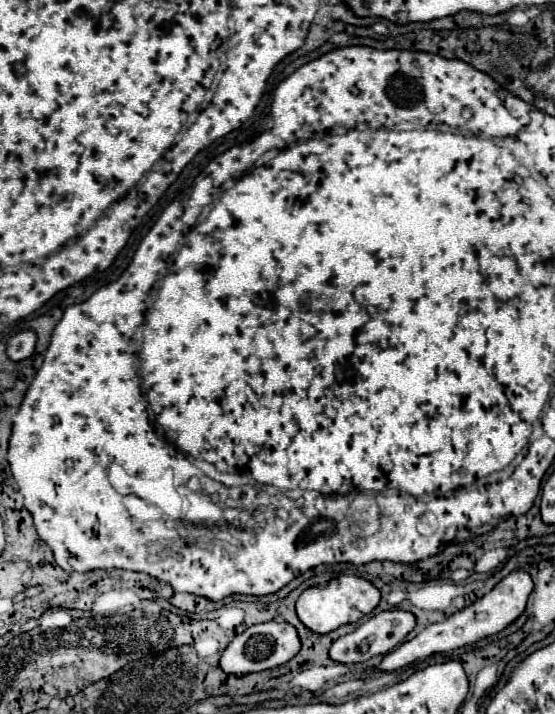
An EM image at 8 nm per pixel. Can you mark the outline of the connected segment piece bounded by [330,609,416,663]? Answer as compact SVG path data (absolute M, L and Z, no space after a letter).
M390 609L390 611L382 611L378 615L372 615L366 623L362 623L358 629L354 629L352 633L336 639L330 647L330 659L336 663L358 663L358 661L368 661L374 655L386 655L390 653L400 641L404 641L404 637L414 629L416 619L412 613L408 611L398 611L398 609Z

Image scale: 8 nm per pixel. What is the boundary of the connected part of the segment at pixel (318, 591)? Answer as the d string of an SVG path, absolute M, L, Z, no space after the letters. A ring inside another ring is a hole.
M338 575L324 587L306 589L296 601L296 615L310 631L326 635L342 625L356 623L360 617L372 613L378 607L378 603L380 603L380 591L372 583L356 575Z

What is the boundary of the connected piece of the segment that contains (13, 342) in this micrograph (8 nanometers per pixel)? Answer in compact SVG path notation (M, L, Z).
M20 331L7 342L6 353L12 361L28 359L34 353L36 333L34 331Z

